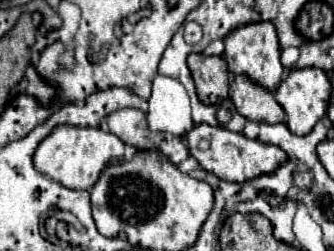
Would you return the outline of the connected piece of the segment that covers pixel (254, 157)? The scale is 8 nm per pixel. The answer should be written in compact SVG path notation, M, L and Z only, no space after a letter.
M196 125L188 135L186 135L186 141L188 141L188 149L190 149L190 155L210 173L214 173L216 177L224 179L224 181L230 181L230 183L244 183L244 181L250 181L250 179L256 179L260 175L270 175L274 173L288 157L282 149L274 147L274 145L268 145L268 143L262 143L262 141L256 141L256 139L248 139L246 135L242 133L232 133L228 131L226 127L212 127L212 125Z

